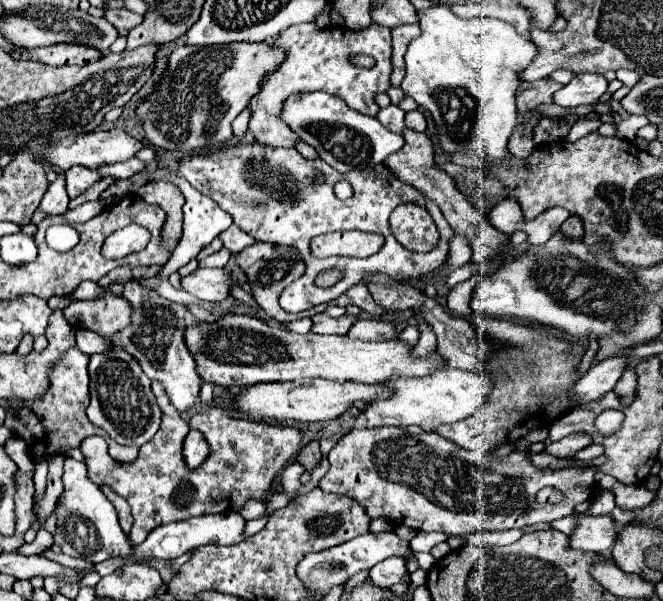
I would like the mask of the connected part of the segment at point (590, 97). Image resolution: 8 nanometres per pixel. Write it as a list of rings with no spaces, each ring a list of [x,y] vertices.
[[[575,75],[569,85],[561,87],[553,101],[565,109],[577,109],[579,105],[597,105],[601,95],[607,91],[607,81],[603,75]]]

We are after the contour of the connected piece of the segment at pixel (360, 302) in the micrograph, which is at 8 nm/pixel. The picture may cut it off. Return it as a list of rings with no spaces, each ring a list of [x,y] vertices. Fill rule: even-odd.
[[[361,283],[349,287],[347,293],[343,293],[343,295],[335,301],[335,305],[343,305],[343,307],[347,307],[347,305],[357,305],[357,307],[365,309],[365,311],[371,313],[371,315],[383,315],[383,313],[385,313],[383,307],[379,307],[379,305],[373,301],[373,297],[369,297],[367,287],[361,285]]]

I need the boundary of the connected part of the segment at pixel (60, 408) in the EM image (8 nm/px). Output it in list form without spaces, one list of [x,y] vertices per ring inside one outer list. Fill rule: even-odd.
[[[71,347],[67,355],[55,365],[51,371],[51,385],[47,393],[39,401],[15,401],[9,399],[9,405],[17,405],[17,409],[7,409],[7,421],[15,425],[15,435],[25,439],[31,457],[49,457],[55,453],[63,453],[69,447],[79,447],[79,441],[87,435],[103,435],[103,429],[91,425],[85,415],[89,403],[89,355]]]

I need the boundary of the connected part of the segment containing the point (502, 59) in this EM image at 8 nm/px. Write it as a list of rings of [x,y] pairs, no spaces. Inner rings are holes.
[[[443,3],[421,9],[417,15],[421,21],[421,35],[409,43],[405,53],[406,73],[401,89],[431,113],[435,127],[439,129],[439,147],[445,153],[453,155],[457,151],[475,151],[485,155],[489,161],[507,159],[509,139],[519,125],[515,107],[515,89],[519,85],[517,69],[531,63],[537,53],[535,45],[529,37],[517,35],[505,21],[461,19]]]

